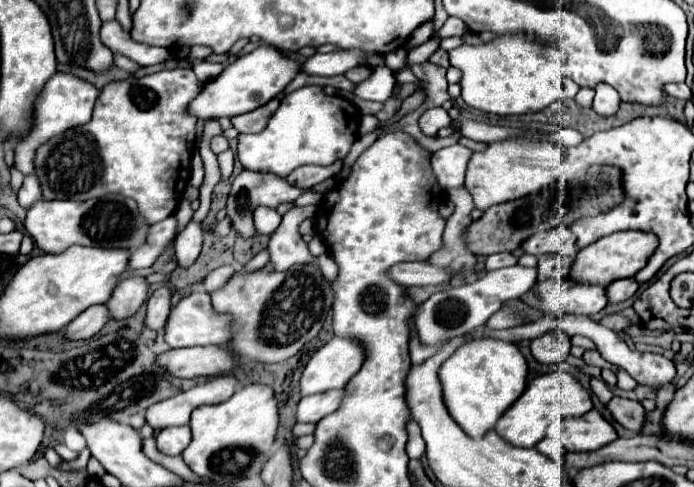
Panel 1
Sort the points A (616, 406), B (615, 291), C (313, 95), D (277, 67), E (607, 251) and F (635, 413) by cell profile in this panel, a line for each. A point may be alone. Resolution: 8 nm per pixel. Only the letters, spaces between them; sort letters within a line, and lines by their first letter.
A F
B
C
D
E

